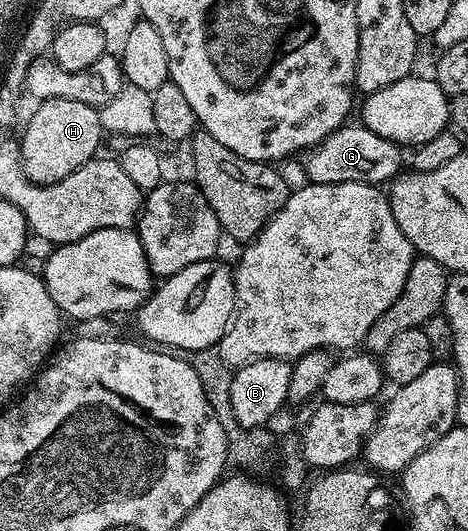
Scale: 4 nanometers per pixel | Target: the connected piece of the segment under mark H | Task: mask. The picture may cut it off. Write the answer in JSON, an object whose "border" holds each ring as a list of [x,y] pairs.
{"border":[[[47,98],[37,105],[38,109],[29,117],[29,122],[25,125],[25,130],[19,136],[21,165],[28,181],[35,181],[42,185],[50,185],[56,181],[61,181],[71,171],[75,171],[83,163],[92,161],[98,156],[97,147],[101,143],[103,130],[100,123],[99,112],[94,106],[87,103],[76,102],[65,98]]]}

